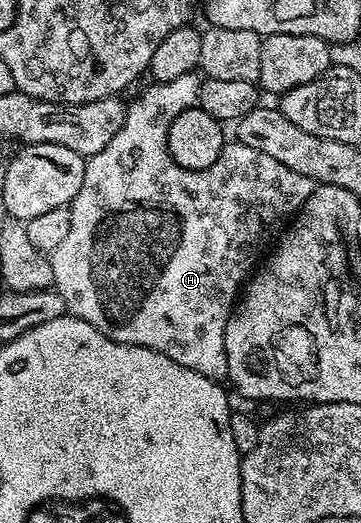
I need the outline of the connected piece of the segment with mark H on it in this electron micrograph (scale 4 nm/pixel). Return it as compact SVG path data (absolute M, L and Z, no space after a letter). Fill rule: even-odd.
M195 73L178 76L178 80L169 82L152 82L133 100L124 112L124 123L108 144L93 158L87 159L84 164L84 179L78 196L70 204L70 232L66 232L66 240L58 244L58 248L51 251L50 259L53 268L52 286L57 294L62 296L67 313L73 318L86 320L102 336L115 342L141 346L162 352L162 356L170 356L174 364L182 364L182 368L190 368L207 378L224 380L228 378L226 364L226 324L228 317L238 301L242 287L247 283L254 267L257 265L256 253L277 235L285 222L295 215L304 205L306 199L312 195L316 184L308 176L301 176L292 168L286 167L278 160L271 159L266 153L257 152L237 142L225 143L222 152L214 160L214 164L202 170L187 170L182 168L170 156L168 151L168 133L174 117L172 102L180 102L184 98L184 86L195 87L198 78Z

